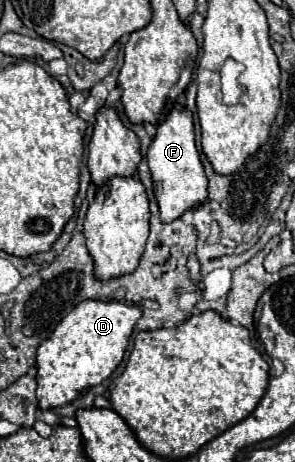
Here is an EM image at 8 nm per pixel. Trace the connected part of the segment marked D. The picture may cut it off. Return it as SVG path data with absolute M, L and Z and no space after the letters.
M83 300L77 304L57 328L41 342L37 350L37 402L41 410L51 410L75 400L81 392L101 384L121 364L129 346L129 338L141 308L123 302Z

